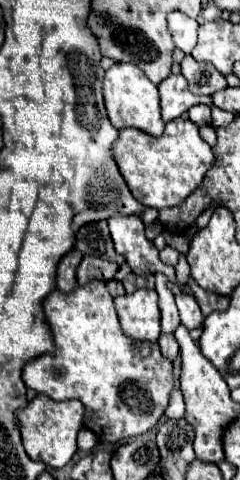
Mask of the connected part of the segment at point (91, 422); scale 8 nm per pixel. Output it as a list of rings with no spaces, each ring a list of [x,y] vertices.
[[[92,281],[84,287],[78,285],[76,291],[68,295],[54,291],[44,301],[44,313],[54,335],[56,351],[54,355],[36,357],[26,363],[22,371],[26,387],[42,395],[48,395],[54,401],[68,401],[68,399],[82,401],[84,427],[90,429],[100,443],[116,443],[154,429],[168,407],[168,397],[174,387],[172,361],[162,357],[158,343],[146,343],[146,341],[140,343],[124,335],[112,295],[106,289],[106,283]]]

